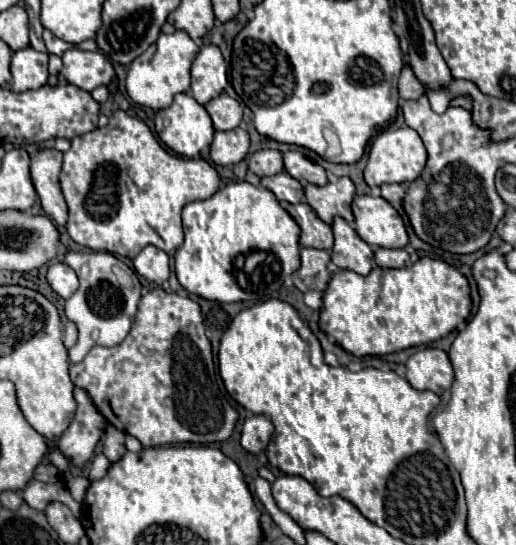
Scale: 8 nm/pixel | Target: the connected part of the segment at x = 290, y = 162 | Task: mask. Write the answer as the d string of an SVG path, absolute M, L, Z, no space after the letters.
M286 151L284 153L284 169L298 181L306 181L312 185L326 185L326 171L318 163L312 163L300 151Z

